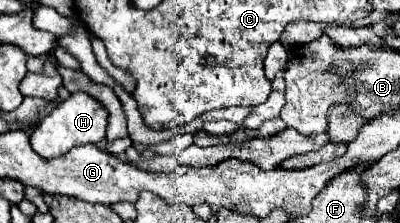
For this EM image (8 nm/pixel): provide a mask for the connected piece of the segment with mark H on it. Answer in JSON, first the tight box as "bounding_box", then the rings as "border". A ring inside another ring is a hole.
{"bounding_box":[30,93,106,159],"border":[[[74,93],[60,107],[56,107],[42,123],[30,129],[30,145],[40,157],[54,159],[76,145],[100,143],[104,141],[106,133],[106,117],[106,109],[102,109],[102,105],[96,99],[92,99],[86,93]]]}

